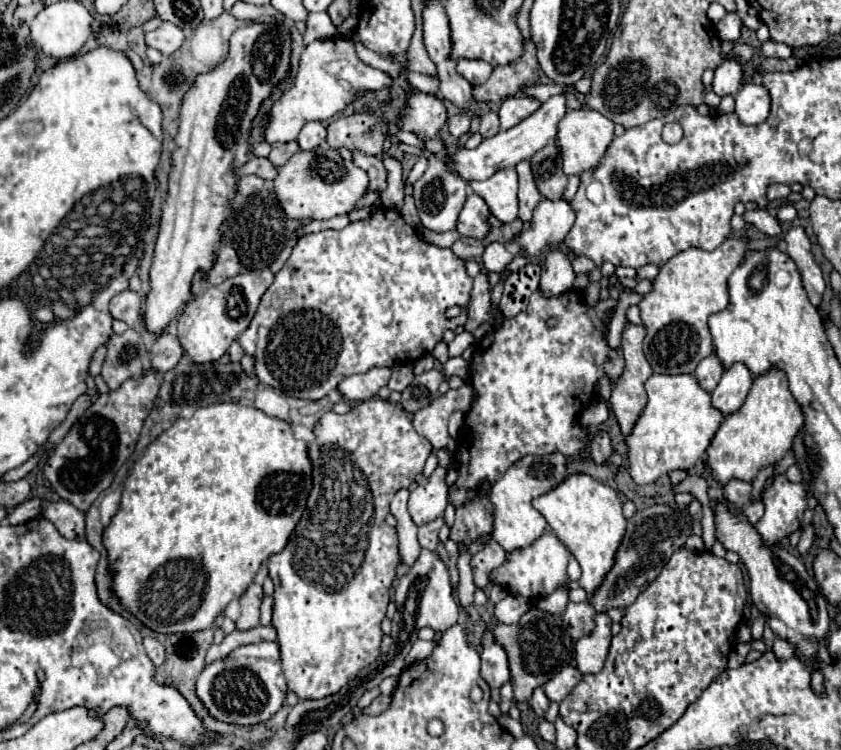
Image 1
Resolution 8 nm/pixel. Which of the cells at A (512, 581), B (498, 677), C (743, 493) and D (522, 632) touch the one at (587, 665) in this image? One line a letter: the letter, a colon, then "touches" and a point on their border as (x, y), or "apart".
A: apart
B: apart
C: apart
D: touches (574, 652)

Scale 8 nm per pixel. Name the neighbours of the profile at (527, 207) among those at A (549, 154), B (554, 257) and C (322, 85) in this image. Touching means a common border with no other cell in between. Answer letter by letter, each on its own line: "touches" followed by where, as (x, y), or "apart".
A: touches (533, 179)
B: apart
C: apart

